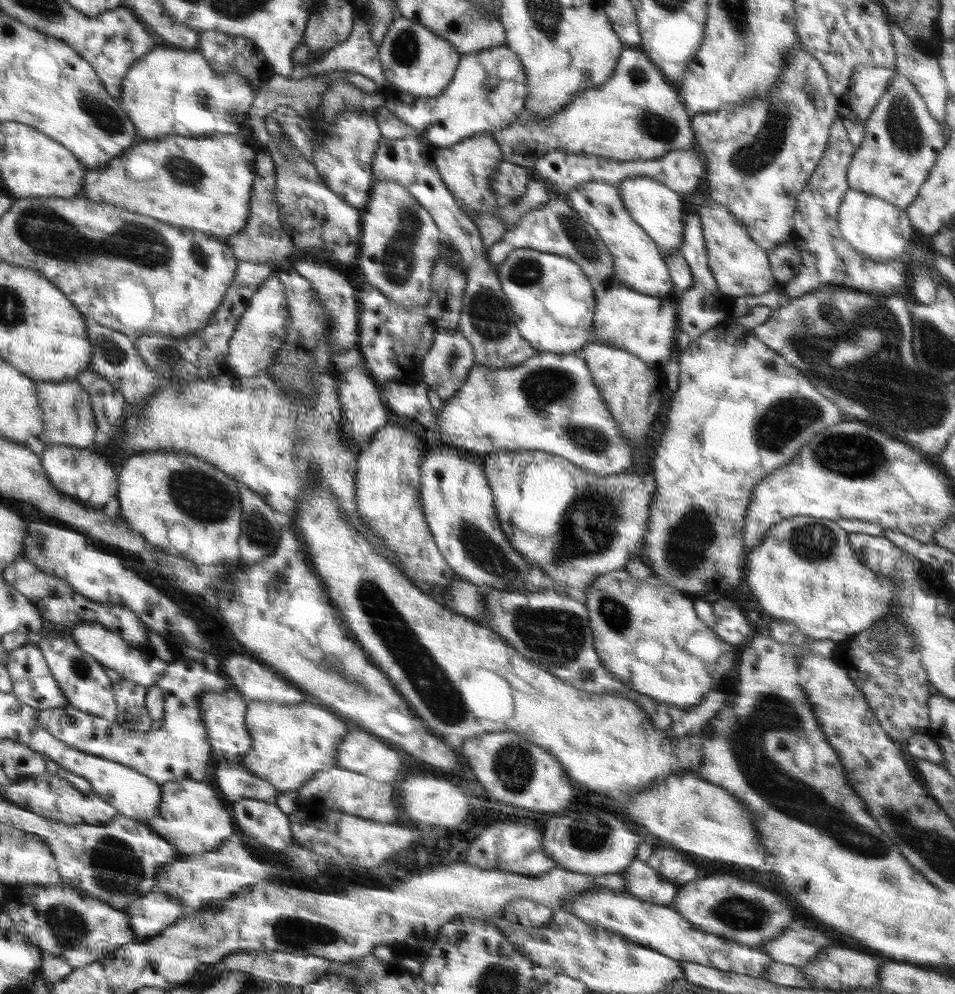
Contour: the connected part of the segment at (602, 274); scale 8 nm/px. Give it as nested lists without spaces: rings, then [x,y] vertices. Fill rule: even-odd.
[[[550,193],[546,203],[522,214],[514,229],[505,231],[502,239],[488,248],[488,261],[496,267],[517,248],[533,248],[540,252],[570,257],[582,267],[594,289],[614,276],[612,256],[604,242],[600,240],[597,230],[582,220],[565,196]]]

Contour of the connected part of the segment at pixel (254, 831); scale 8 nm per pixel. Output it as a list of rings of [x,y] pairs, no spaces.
[[[244,798],[239,802],[230,804],[233,818],[241,836],[246,836],[250,842],[259,842],[262,847],[268,848],[273,854],[285,854],[288,846],[291,846],[293,836],[290,829],[289,816],[282,813],[273,802],[260,801],[252,798]]]

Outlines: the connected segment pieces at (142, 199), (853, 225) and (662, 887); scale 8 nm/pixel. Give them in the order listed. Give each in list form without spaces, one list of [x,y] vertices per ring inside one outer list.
[[[170,135],[139,142],[106,168],[86,169],[83,196],[154,217],[172,226],[204,232],[222,241],[244,230],[256,154],[265,147],[245,135]]]
[[[852,188],[846,190],[837,212],[839,230],[846,242],[860,254],[878,262],[896,261],[905,258],[914,236],[914,230],[905,210],[866,192]]]
[[[638,859],[622,875],[626,879],[626,890],[630,895],[654,904],[669,905],[674,902],[680,887]]]

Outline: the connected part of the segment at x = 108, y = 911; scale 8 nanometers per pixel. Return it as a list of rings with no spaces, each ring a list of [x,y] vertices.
[[[64,884],[48,888],[38,888],[38,885],[6,886],[1,908],[19,930],[26,932],[27,943],[38,945],[44,956],[66,957],[73,967],[82,968],[108,956],[118,946],[138,941],[124,911]]]

